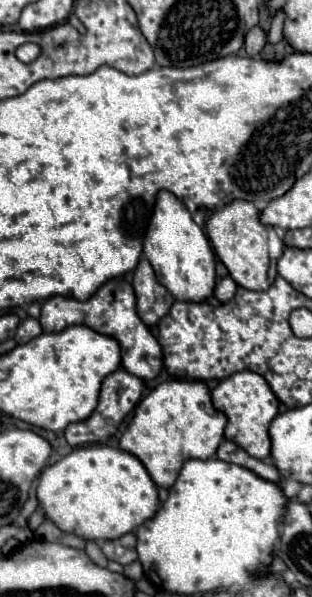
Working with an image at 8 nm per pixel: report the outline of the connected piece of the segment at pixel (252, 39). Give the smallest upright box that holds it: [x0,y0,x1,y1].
[245,26,267,56]

